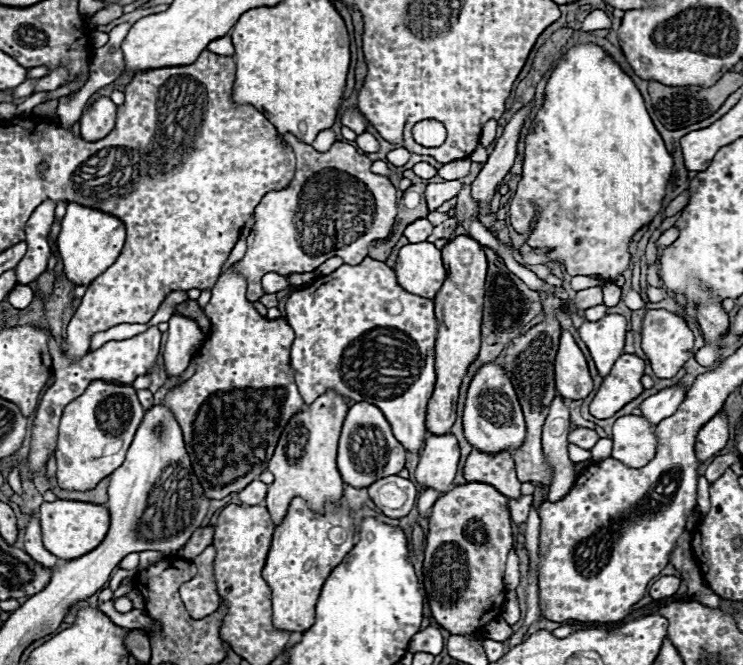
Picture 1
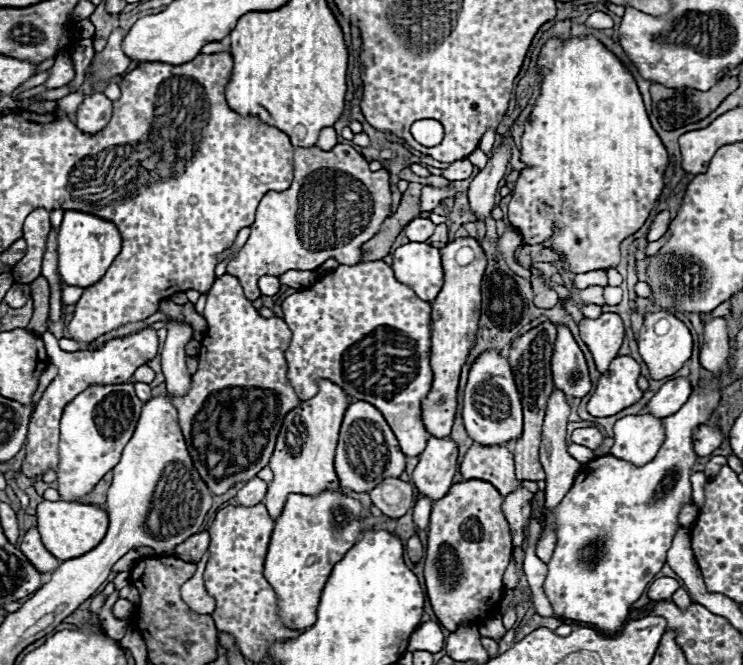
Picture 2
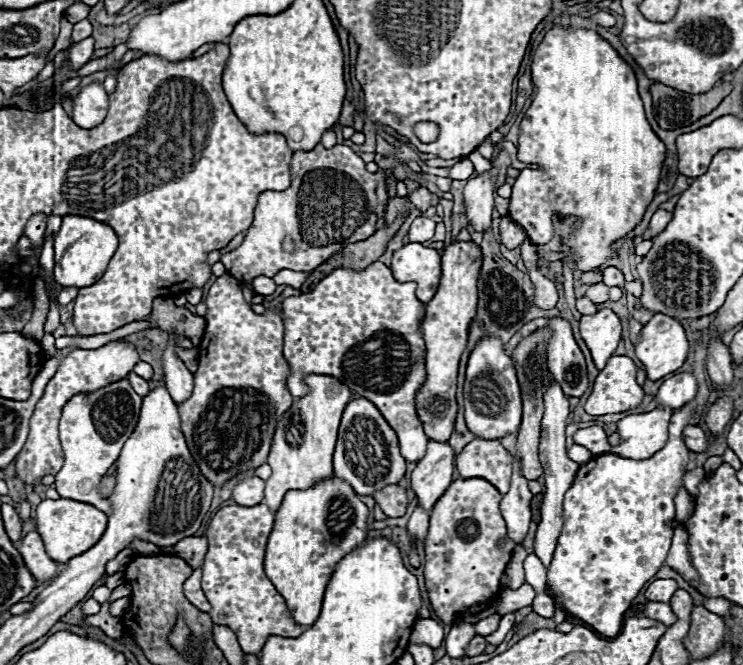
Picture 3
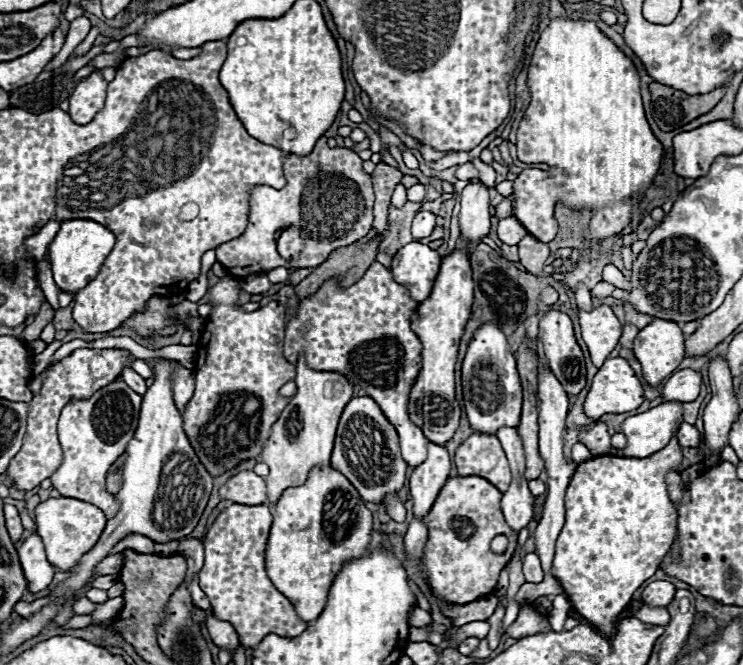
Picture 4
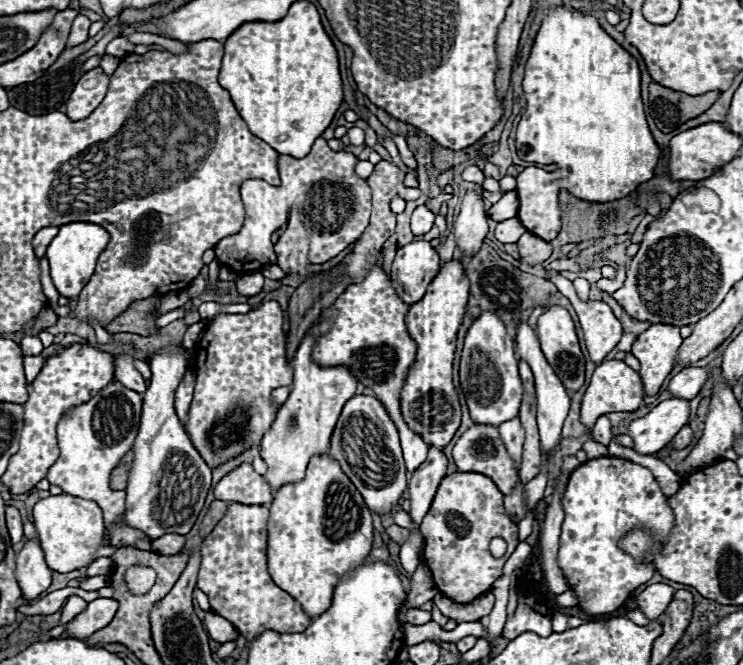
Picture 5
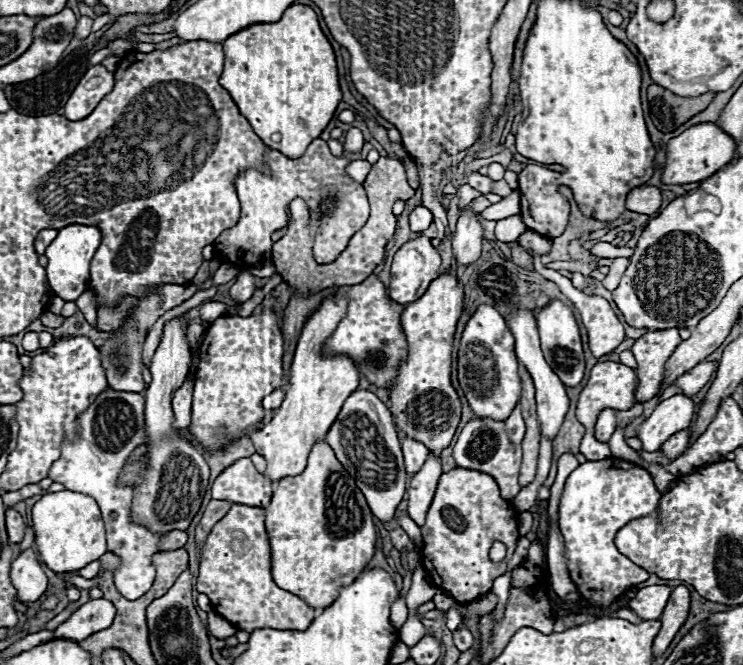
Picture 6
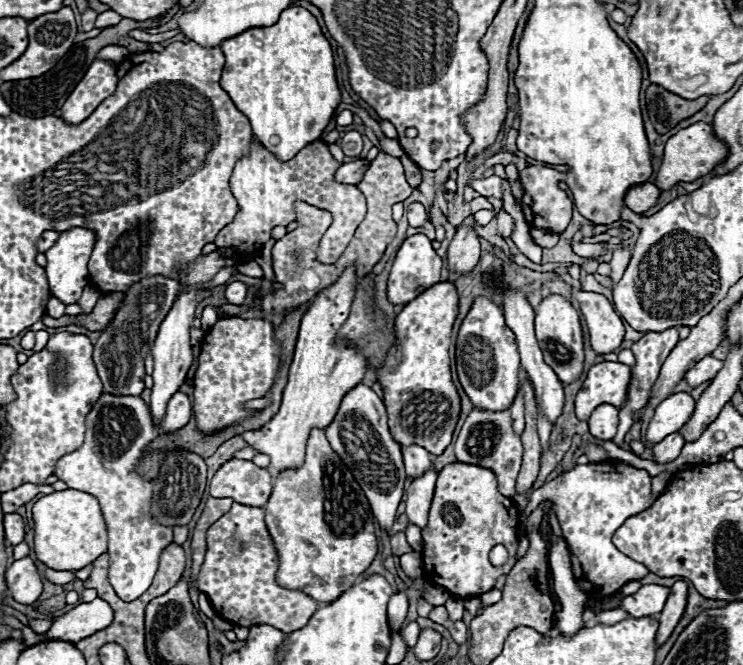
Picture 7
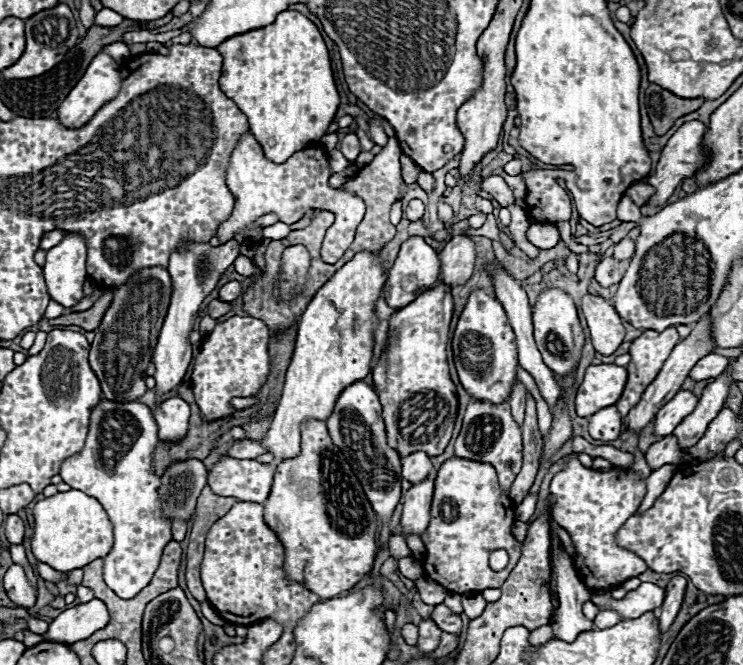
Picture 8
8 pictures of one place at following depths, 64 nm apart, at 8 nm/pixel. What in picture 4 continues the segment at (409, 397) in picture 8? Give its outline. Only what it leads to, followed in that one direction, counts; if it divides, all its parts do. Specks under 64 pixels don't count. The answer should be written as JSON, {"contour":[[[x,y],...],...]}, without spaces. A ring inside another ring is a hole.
{"contour":[[[454,250],[442,260],[440,272],[432,286],[430,296],[418,304],[412,314],[412,330],[422,342],[422,368],[412,384],[408,398],[408,416],[416,426],[422,426],[424,436],[434,444],[446,444],[460,424],[460,404],[454,394],[454,366],[458,344],[470,316],[470,300],[474,298],[474,282],[470,280],[472,268],[466,250]]]}

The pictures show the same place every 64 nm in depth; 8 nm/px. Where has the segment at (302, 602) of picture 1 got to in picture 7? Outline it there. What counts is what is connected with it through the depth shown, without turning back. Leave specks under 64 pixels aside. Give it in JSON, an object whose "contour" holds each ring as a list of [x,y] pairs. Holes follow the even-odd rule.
{"contour":[[[312,428],[306,442],[306,456],[300,468],[282,470],[274,480],[274,490],[266,504],[266,526],[272,534],[272,540],[278,550],[278,582],[284,588],[298,588],[308,596],[314,596],[316,602],[332,602],[342,592],[354,586],[354,580],[368,570],[376,556],[376,534],[374,534],[374,516],[370,504],[354,480],[352,472],[340,460],[340,456],[330,448],[324,430]]]}

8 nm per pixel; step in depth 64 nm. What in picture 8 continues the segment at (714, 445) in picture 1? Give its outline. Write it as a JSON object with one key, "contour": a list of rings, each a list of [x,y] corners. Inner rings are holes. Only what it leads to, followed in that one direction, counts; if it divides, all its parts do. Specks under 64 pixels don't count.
{"contour":[[[664,436],[662,440],[654,442],[648,450],[646,450],[646,462],[652,470],[664,466],[664,464],[678,464],[680,460],[680,448],[678,442],[674,440],[674,436]]]}

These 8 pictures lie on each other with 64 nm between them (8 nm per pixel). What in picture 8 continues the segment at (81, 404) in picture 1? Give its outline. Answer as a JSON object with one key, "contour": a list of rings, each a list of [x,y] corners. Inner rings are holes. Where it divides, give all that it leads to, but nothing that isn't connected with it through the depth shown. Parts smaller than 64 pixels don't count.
{"contour":[[[102,400],[92,412],[84,450],[78,456],[64,460],[62,468],[60,468],[60,476],[70,488],[86,492],[88,496],[96,498],[108,512],[108,518],[114,526],[114,546],[104,556],[102,576],[104,576],[104,582],[122,598],[136,596],[152,580],[152,576],[158,568],[162,550],[172,540],[170,520],[162,514],[162,506],[160,506],[160,494],[158,494],[160,476],[154,474],[154,466],[152,466],[154,448],[158,444],[156,434],[158,434],[158,430],[156,430],[152,410],[148,406],[144,406],[142,402],[136,400],[136,402],[118,404],[118,402]]]}

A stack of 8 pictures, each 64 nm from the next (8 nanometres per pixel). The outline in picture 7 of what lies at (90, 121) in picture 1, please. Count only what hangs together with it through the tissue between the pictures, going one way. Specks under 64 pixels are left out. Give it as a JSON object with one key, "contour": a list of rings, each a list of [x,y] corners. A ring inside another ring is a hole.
{"contour":[[[94,60],[64,102],[62,120],[68,124],[84,122],[98,108],[98,104],[102,104],[102,100],[116,92],[116,86],[116,68],[108,60]]]}

